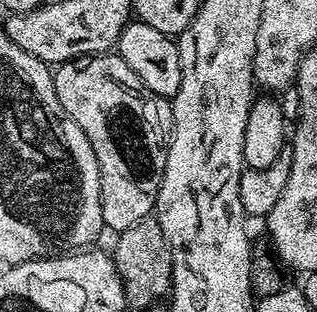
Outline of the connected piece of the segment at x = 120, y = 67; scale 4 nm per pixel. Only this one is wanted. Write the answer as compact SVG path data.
M118 53L69 59L67 63L59 64L54 71L54 89L58 93L58 101L62 101L62 109L76 122L78 129L86 133L94 149L100 170L100 204L105 228L119 233L151 216L166 169L168 140L172 133L171 102L152 92Z

